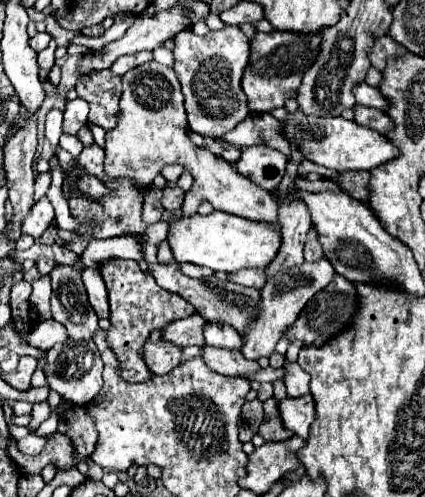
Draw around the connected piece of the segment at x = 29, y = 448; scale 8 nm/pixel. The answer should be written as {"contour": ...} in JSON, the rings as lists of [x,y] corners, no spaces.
{"contour":[[[28,434],[20,440],[16,440],[16,448],[22,454],[40,454],[44,444],[46,444],[46,436],[36,436],[36,434]]]}

